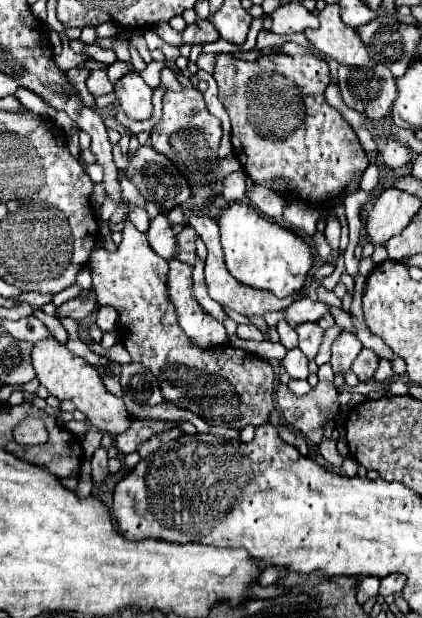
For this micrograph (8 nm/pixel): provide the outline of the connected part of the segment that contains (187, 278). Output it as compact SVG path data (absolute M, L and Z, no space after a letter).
M170 260L168 298L178 312L178 322L188 338L200 348L214 348L226 342L226 328L208 316L192 294L192 266Z

